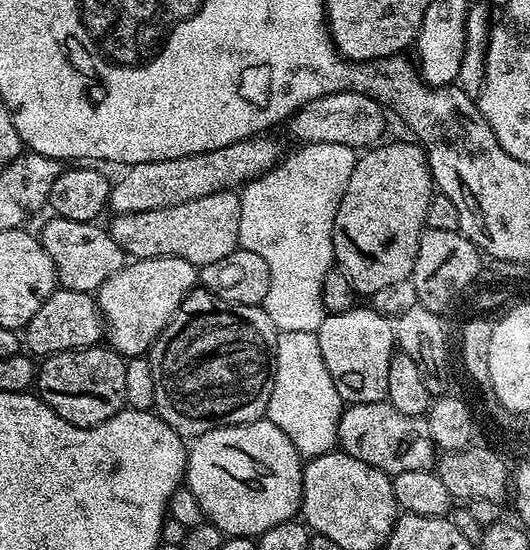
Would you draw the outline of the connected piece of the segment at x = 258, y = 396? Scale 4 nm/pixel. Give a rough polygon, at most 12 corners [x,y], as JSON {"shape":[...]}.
{"shape":[[195,289],[147,352],[182,437],[266,418],[264,306]]}

